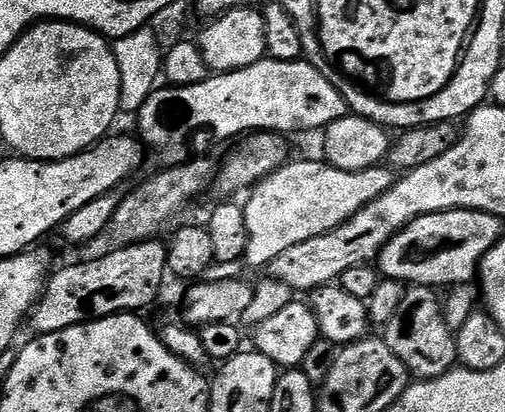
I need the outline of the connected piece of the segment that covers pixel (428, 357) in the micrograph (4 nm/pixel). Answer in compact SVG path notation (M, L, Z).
M408 286L403 293L401 307L393 313L393 319L386 323L385 341L393 353L406 366L416 380L439 379L445 373L456 370L457 345L455 332L451 331L443 316L440 297L430 287Z

